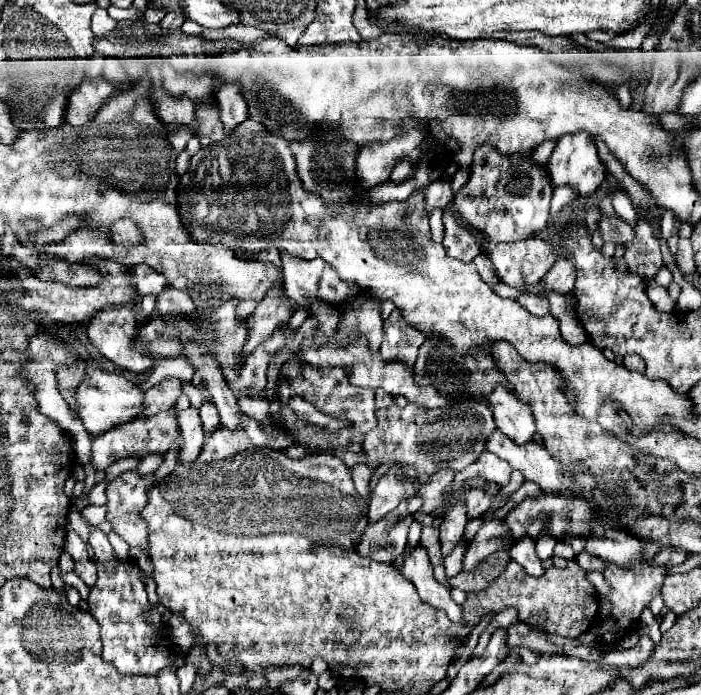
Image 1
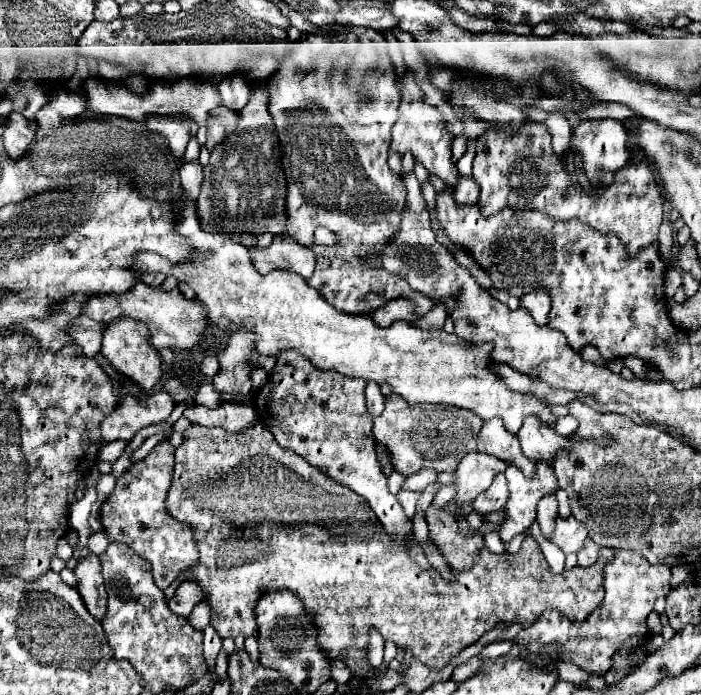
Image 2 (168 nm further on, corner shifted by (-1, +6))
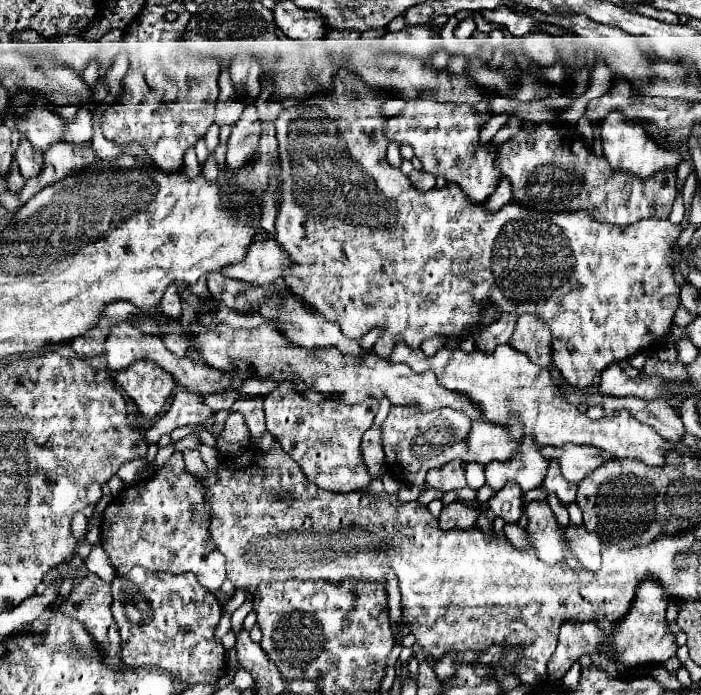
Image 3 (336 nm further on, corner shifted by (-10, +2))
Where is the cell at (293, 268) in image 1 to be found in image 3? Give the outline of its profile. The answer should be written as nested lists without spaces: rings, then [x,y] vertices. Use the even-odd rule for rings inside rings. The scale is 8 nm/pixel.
[[[265,240],[265,242],[253,242],[245,258],[237,264],[225,266],[223,274],[251,284],[271,284],[283,278],[283,272],[291,268],[293,262],[289,254],[275,240]]]

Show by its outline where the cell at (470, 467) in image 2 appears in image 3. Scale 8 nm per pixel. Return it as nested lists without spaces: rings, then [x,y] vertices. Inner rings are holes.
[[[523,438],[523,458],[511,458],[511,462],[493,460],[485,466],[485,482],[495,492],[508,481],[518,481],[524,493],[537,488],[543,482],[549,460],[541,456],[539,446],[531,438]]]

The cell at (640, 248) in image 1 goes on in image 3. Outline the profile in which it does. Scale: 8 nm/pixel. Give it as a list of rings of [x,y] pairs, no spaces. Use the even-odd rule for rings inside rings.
[[[547,122],[539,124],[533,136],[519,132],[501,144],[495,168],[511,182],[513,200],[525,208],[539,212],[587,210],[593,220],[617,226],[635,224],[643,218],[667,220],[675,200],[675,168],[659,170],[649,178],[611,170],[603,158],[585,150],[579,134],[567,138]]]

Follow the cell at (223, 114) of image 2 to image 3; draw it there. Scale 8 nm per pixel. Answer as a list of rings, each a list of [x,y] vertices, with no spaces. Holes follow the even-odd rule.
[[[245,106],[243,114],[241,114],[241,120],[235,122],[231,128],[231,136],[229,136],[229,142],[227,142],[227,168],[229,170],[235,170],[239,166],[243,166],[249,156],[255,152],[257,148],[257,138],[253,138],[253,128],[257,132],[257,128],[261,130],[261,126],[257,124],[259,120],[255,118],[255,124],[253,124],[253,108],[255,106]]]

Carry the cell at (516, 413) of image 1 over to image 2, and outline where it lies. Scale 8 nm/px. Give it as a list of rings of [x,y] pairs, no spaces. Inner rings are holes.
[[[526,416],[518,432],[518,440],[520,440],[522,452],[526,454],[526,458],[544,460],[548,464],[554,462],[554,454],[558,450],[566,450],[566,446],[570,446],[566,438],[558,436],[550,426],[542,424],[534,416]]]

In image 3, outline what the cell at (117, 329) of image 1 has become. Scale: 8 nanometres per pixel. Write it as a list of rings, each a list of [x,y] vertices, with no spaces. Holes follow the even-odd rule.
[[[135,360],[115,374],[115,382],[135,400],[145,418],[155,418],[171,396],[175,380],[151,360]]]

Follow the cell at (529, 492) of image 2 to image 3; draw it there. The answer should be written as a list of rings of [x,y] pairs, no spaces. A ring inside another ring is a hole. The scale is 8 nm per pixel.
[[[549,462],[547,468],[547,476],[541,484],[541,490],[545,490],[547,494],[557,494],[557,496],[567,496],[567,504],[571,504],[575,500],[575,492],[577,492],[577,484],[567,482],[561,474],[559,474],[559,464],[557,462]]]

